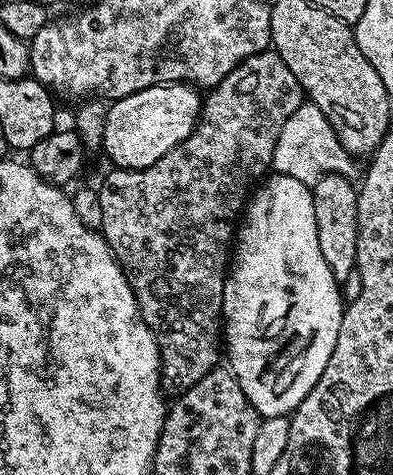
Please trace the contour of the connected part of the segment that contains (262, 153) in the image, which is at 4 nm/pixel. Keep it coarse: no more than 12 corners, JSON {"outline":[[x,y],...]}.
{"outline":[[273,48],[205,95],[100,233],[175,391],[219,365],[236,223],[302,86]]}

